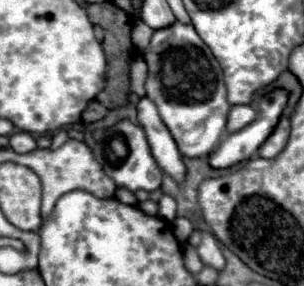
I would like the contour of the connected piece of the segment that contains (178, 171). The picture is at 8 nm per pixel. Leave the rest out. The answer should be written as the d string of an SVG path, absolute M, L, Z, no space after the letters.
M141 97L139 105L137 105L137 119L147 135L147 143L151 147L151 153L153 153L155 161L159 163L159 167L165 173L169 173L173 179L181 181L185 175L183 157L181 157L169 129L161 121L155 103L151 103L151 99Z

